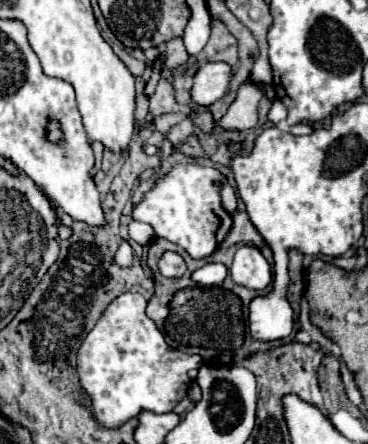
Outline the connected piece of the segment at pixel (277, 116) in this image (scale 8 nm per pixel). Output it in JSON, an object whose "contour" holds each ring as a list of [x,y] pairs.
{"contour":[[[278,99],[274,101],[270,113],[268,113],[268,119],[274,123],[274,125],[284,125],[286,121],[286,107],[282,107],[282,103],[278,103]]]}

